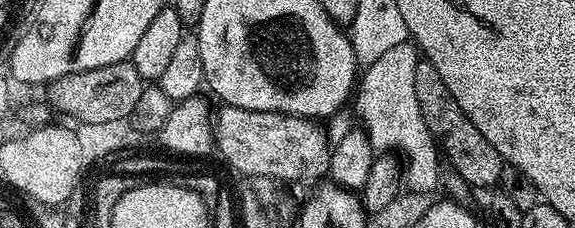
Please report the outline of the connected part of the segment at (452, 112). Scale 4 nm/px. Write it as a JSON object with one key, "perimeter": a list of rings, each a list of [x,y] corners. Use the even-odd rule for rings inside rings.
{"perimeter":[[[425,60],[419,61],[416,68],[415,96],[419,100],[424,124],[430,129],[445,161],[447,163],[450,161],[449,169],[462,177],[470,188],[497,187],[504,165],[502,157],[496,152],[496,148],[492,148],[492,144],[488,144],[488,140],[484,140],[484,136],[480,136],[476,124],[472,124],[468,116],[464,116],[460,104],[452,100],[452,92],[448,92],[448,84],[440,80],[440,72],[436,72],[434,65]]]}

